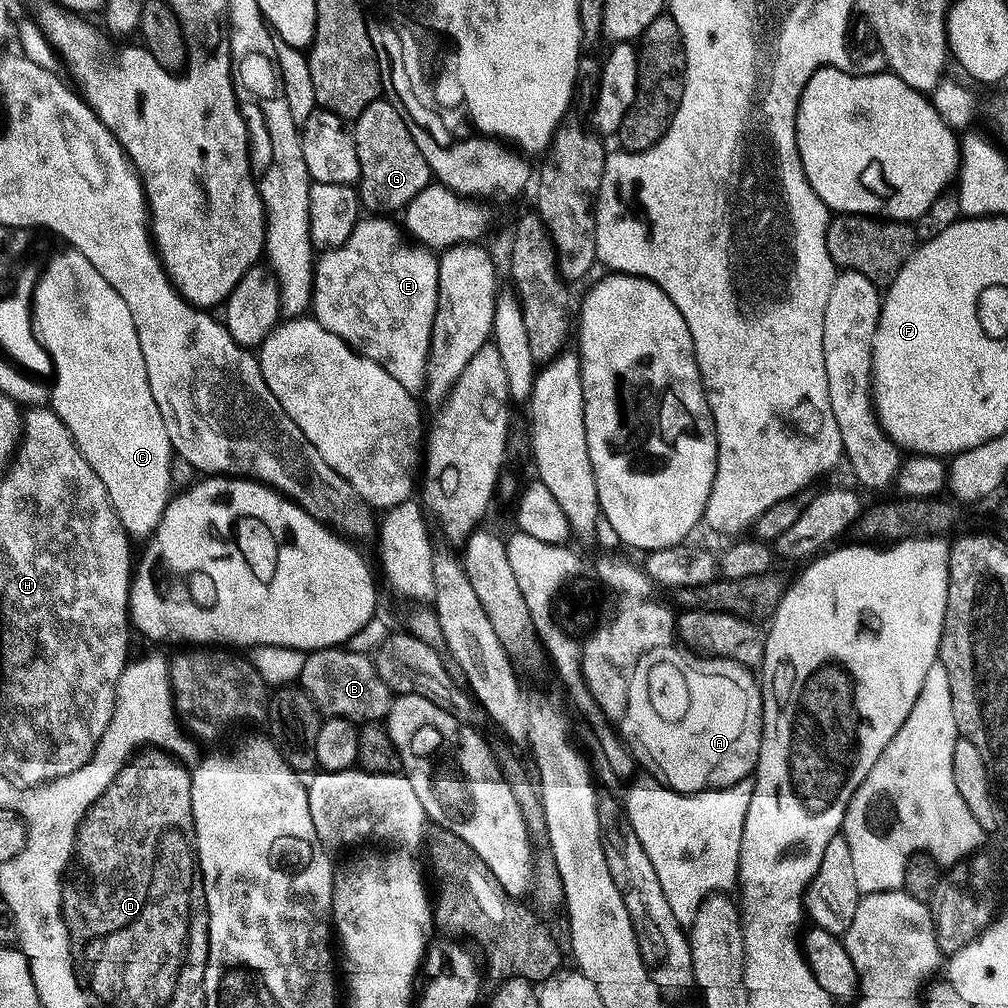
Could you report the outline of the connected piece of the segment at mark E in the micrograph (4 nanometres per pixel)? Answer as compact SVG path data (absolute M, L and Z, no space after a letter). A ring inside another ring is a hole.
M368 219L372 220L360 220L343 246L325 251L316 260L314 319L326 326L330 334L342 338L359 356L382 366L382 370L386 370L394 382L402 382L408 392L420 394L428 382L428 355L432 352L432 331L436 306L440 302L440 262L429 249L404 244L405 233L388 221L391 219Z

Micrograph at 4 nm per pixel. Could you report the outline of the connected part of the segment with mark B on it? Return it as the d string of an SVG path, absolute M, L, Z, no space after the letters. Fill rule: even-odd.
M343 647L306 655L298 684L324 718L349 720L351 724L363 726L387 721L392 709L393 692L379 677L375 663L367 656L354 654Z

